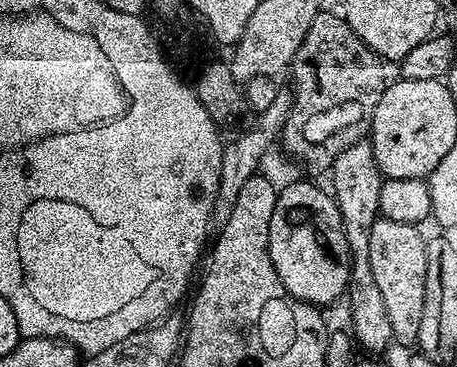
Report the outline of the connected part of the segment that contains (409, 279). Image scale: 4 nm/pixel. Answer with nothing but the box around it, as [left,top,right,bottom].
[369,218,429,346]

